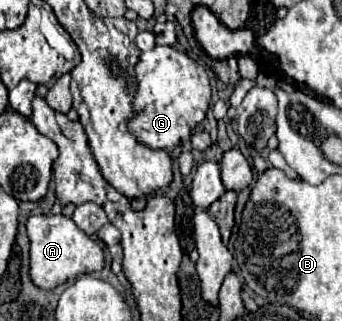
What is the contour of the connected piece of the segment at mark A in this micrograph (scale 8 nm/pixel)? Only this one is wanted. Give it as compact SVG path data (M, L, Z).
M42 214L28 218L28 238L30 238L30 278L38 288L52 290L70 278L86 272L96 272L104 268L102 248L88 238L72 218Z

